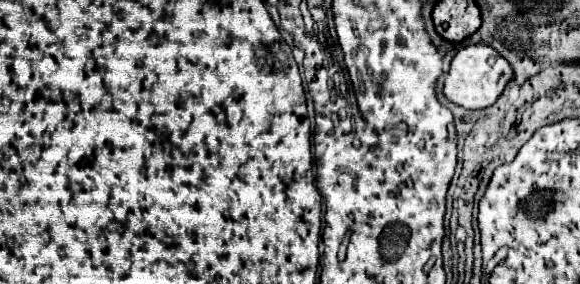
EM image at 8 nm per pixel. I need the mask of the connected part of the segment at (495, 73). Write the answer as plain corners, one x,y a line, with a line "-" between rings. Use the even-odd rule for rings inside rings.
479,43
479,45
469,45
457,51
449,71
445,73
443,93
449,101
453,101
459,107
487,109
501,97
501,93
513,79
515,79
515,73
511,65
493,47

